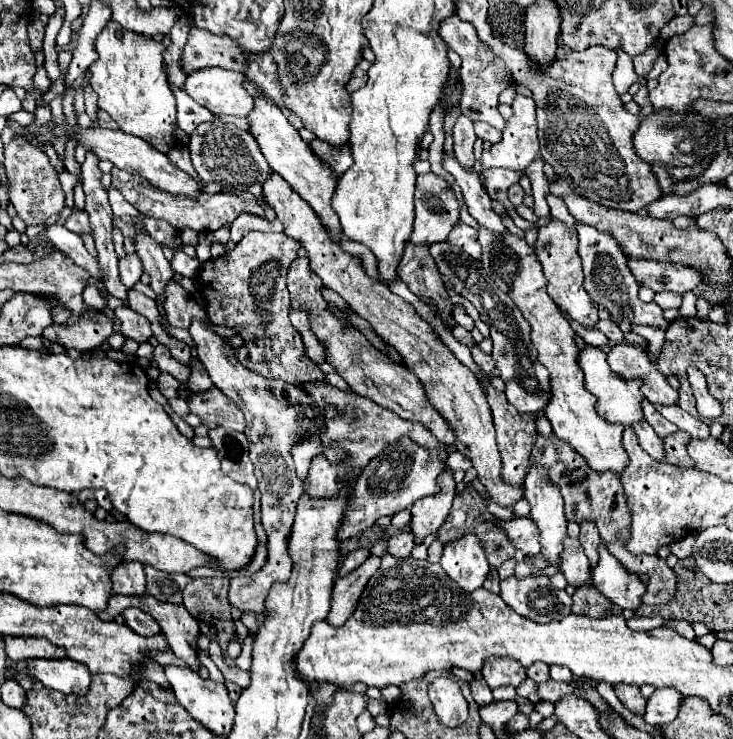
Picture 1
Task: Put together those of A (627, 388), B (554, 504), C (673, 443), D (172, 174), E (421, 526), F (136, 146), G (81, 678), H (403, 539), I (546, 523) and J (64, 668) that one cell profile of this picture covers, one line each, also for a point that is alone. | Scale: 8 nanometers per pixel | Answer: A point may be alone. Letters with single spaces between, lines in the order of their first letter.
A
B I
C
D F
E
G J
H

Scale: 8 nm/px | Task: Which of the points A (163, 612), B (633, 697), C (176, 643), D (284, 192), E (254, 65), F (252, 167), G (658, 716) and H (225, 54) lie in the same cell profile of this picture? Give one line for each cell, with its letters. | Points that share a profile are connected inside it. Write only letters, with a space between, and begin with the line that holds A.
A C
B
D
E
F
G
H

